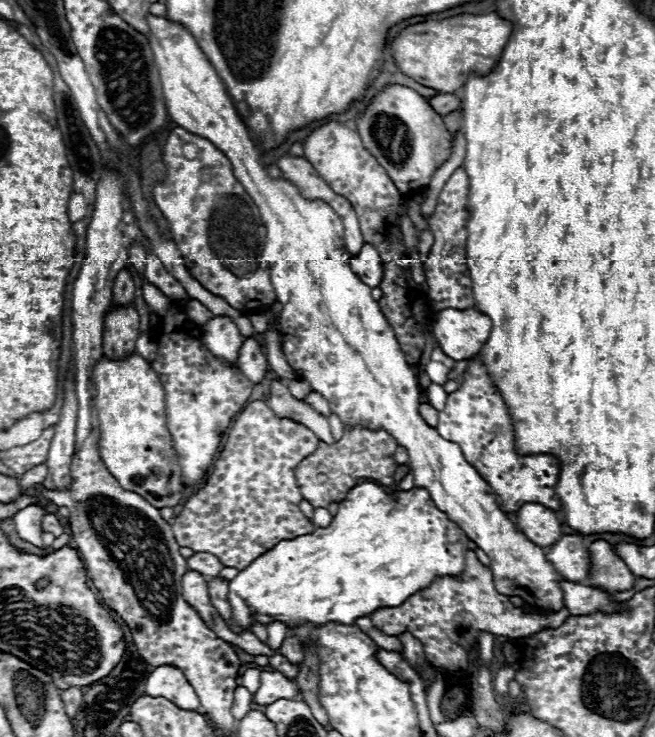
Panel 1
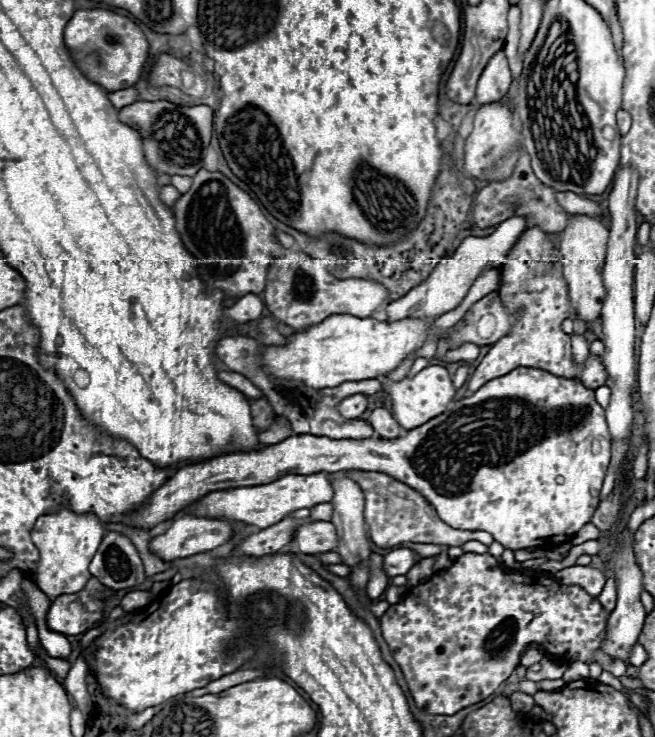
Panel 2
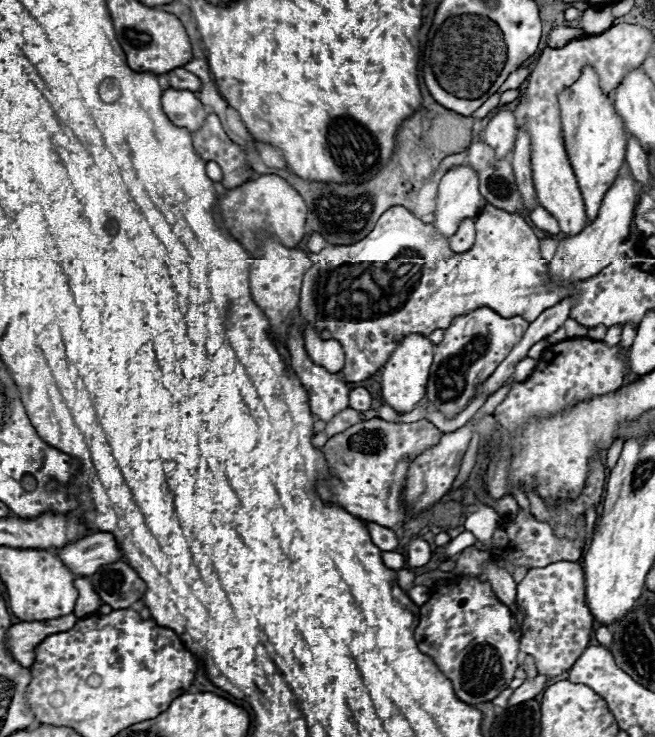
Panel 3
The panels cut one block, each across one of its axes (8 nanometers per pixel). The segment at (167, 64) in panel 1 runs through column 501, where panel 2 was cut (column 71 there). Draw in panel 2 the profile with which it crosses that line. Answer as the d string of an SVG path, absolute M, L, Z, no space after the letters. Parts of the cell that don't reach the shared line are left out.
M60 506L54 512L40 516L32 530L32 542L40 550L40 562L36 570L36 584L48 596L56 600L60 594L78 592L90 578L88 564L94 558L100 542L104 538L104 524L94 512L74 512L66 506Z

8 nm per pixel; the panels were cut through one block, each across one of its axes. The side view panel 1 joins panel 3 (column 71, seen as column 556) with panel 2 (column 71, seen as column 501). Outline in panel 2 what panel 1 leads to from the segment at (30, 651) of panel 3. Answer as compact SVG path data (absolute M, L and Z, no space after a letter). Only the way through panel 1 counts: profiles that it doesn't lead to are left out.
M90 578L82 590L76 594L60 594L48 610L48 628L76 636L98 624L106 610L110 608L108 600L98 600L96 594L108 588L100 586L98 578Z

